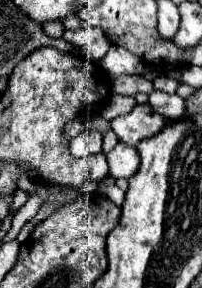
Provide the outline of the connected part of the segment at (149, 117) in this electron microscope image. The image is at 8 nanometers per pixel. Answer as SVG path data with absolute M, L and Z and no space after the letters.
M136 104L130 113L110 121L111 129L116 132L119 141L130 146L158 134L164 124L166 120L156 110L152 110L150 104Z

